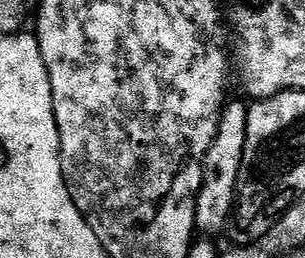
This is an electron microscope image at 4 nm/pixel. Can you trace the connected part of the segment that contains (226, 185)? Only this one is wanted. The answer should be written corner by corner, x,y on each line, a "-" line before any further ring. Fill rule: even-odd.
245,100
234,101
223,108
222,117
218,120
218,133
210,145
210,150
206,153
204,168
202,171
202,188
196,194
194,203
194,223
199,230
203,229
203,234
218,233
226,225
226,220
230,217
230,212
234,209
234,192
238,189
238,176
242,173
242,156
246,153
248,140
246,137
246,128
248,127
248,105

